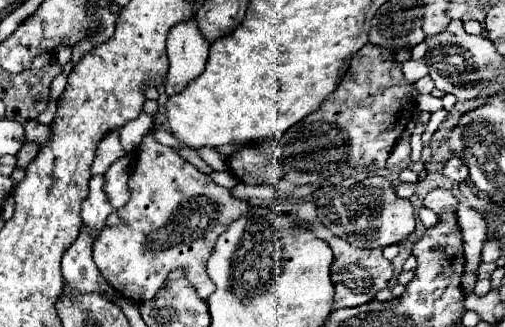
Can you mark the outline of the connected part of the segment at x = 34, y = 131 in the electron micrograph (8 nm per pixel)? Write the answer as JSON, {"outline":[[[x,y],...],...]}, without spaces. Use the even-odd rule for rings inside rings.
{"outline":[[[35,120],[25,122],[25,134],[27,134],[27,142],[35,142],[39,146],[43,146],[43,142],[47,142],[47,136],[51,134],[49,124],[39,124]]]}

